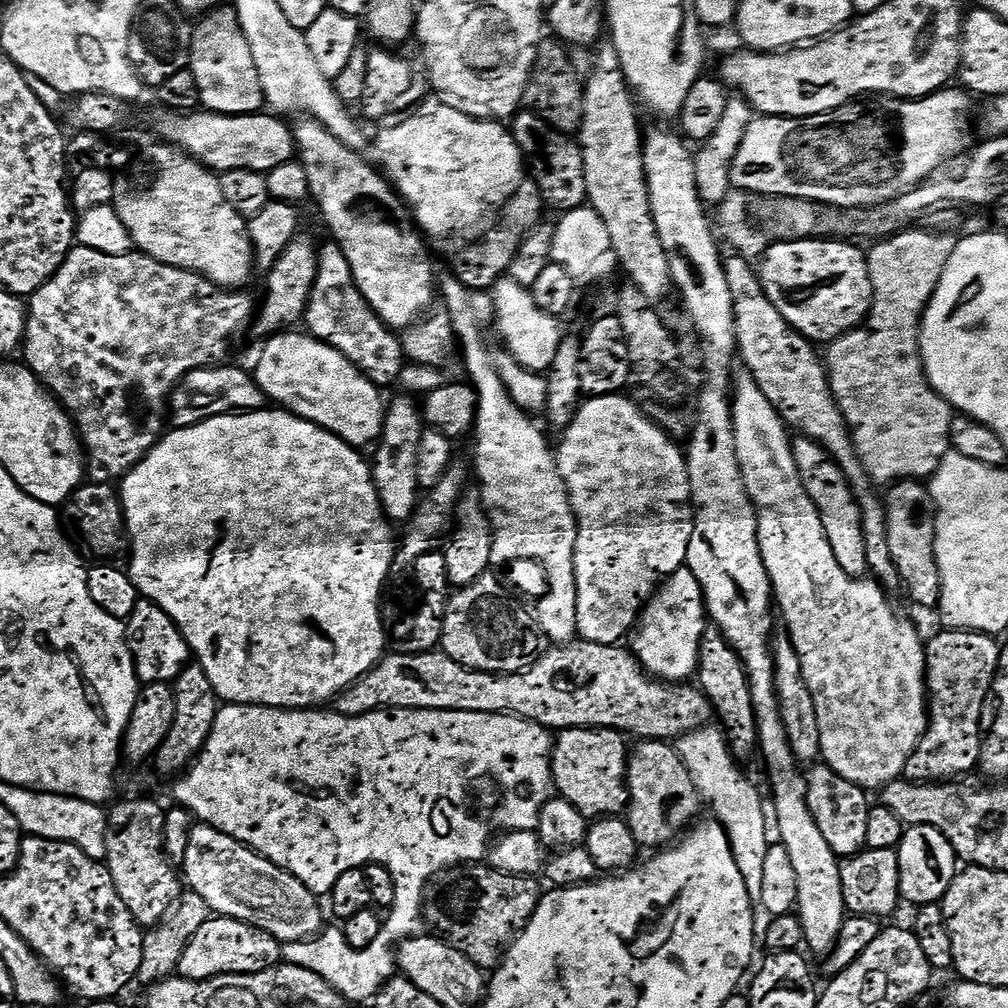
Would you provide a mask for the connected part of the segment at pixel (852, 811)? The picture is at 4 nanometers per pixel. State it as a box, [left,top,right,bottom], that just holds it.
[806,766,870,858]

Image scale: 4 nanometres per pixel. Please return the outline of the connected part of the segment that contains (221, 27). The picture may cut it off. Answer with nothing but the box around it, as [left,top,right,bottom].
[188,7,265,116]

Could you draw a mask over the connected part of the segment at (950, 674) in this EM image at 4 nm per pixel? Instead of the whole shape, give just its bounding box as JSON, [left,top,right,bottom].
[903,630,1001,784]

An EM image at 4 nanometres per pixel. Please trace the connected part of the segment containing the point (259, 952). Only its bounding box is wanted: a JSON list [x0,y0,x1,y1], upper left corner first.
[178,916,281,980]

